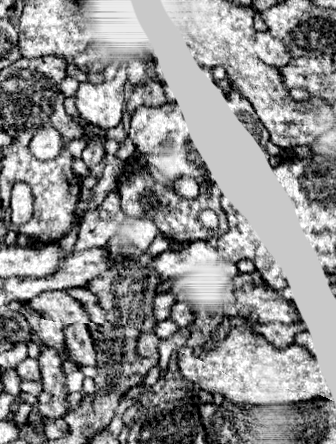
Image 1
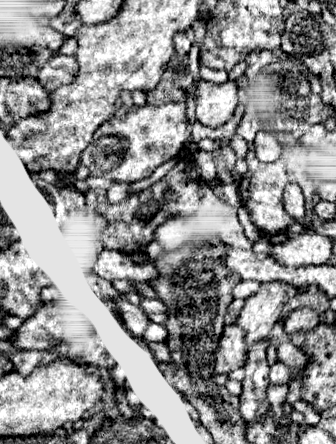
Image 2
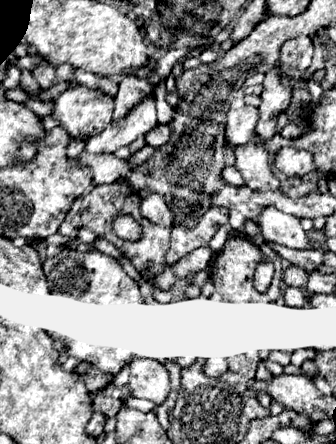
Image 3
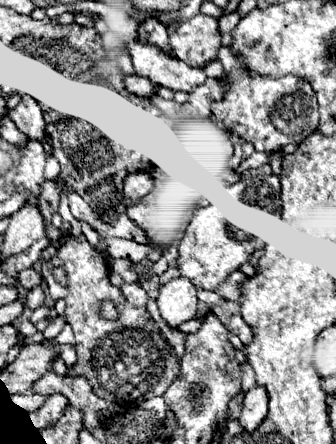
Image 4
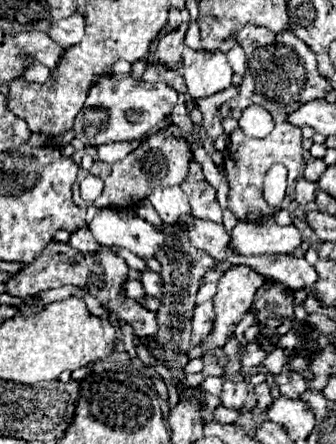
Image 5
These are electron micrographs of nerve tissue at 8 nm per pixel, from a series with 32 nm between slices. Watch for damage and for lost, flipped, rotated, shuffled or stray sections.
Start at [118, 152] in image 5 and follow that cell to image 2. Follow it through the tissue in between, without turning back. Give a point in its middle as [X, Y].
[120, 190]

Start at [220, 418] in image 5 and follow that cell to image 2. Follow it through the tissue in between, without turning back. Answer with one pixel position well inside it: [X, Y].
[262, 432]

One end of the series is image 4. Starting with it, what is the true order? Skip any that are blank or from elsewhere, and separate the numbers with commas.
4, 3, 2, 1, 5

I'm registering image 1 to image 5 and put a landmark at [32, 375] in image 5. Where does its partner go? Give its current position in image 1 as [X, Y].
[253, 395]

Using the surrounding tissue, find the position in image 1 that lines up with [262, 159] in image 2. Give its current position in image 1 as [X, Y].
[51, 157]

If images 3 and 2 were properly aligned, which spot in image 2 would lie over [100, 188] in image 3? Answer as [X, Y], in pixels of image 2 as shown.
[107, 246]

